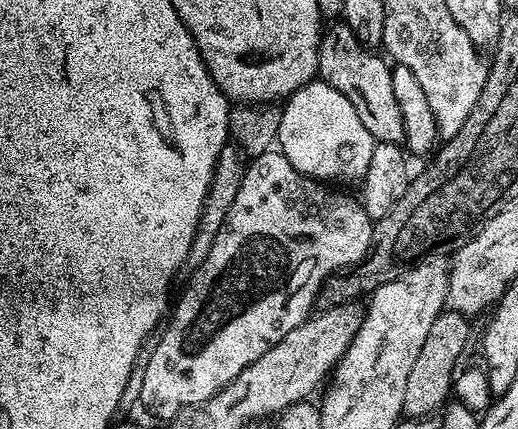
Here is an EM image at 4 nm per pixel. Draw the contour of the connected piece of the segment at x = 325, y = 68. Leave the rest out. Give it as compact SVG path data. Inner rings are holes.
M336 21L331 25L333 27L329 31L327 28L320 40L319 78L356 104L362 125L366 125L376 143L403 144L406 139L406 116L400 106L400 98L396 96L389 60L360 43L346 22Z

